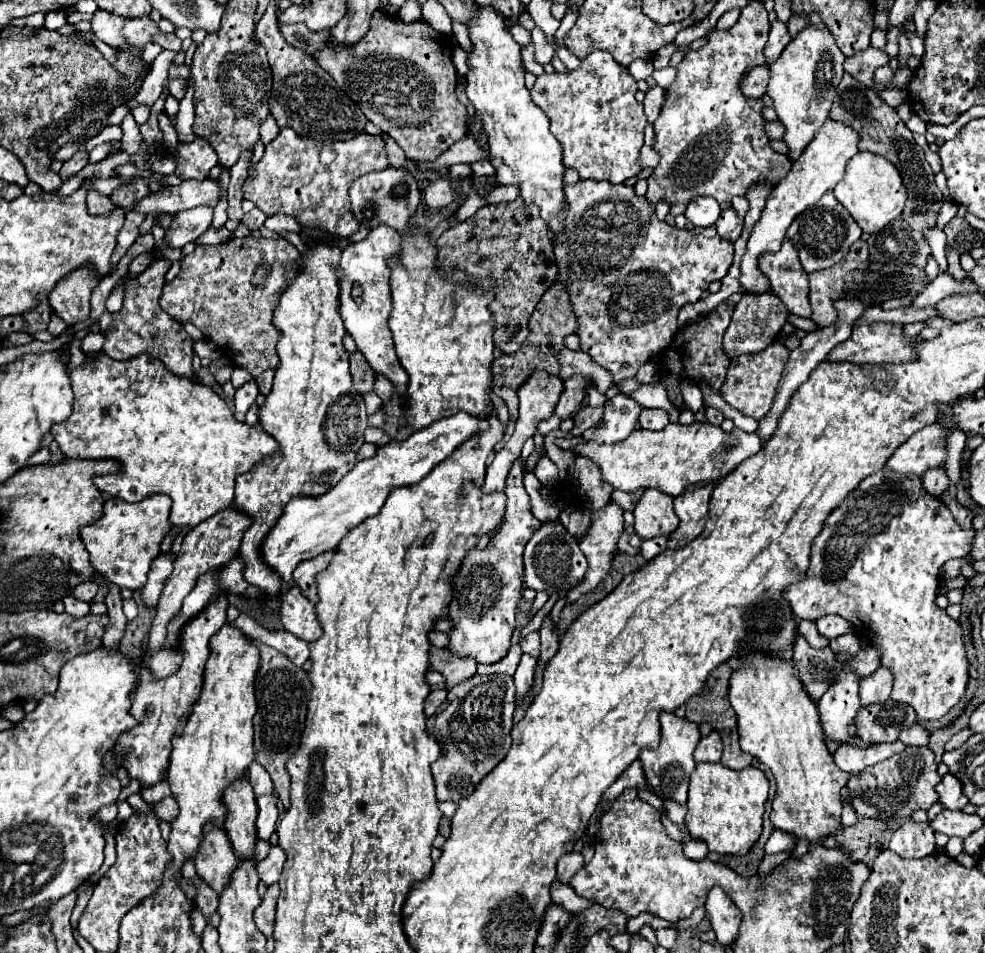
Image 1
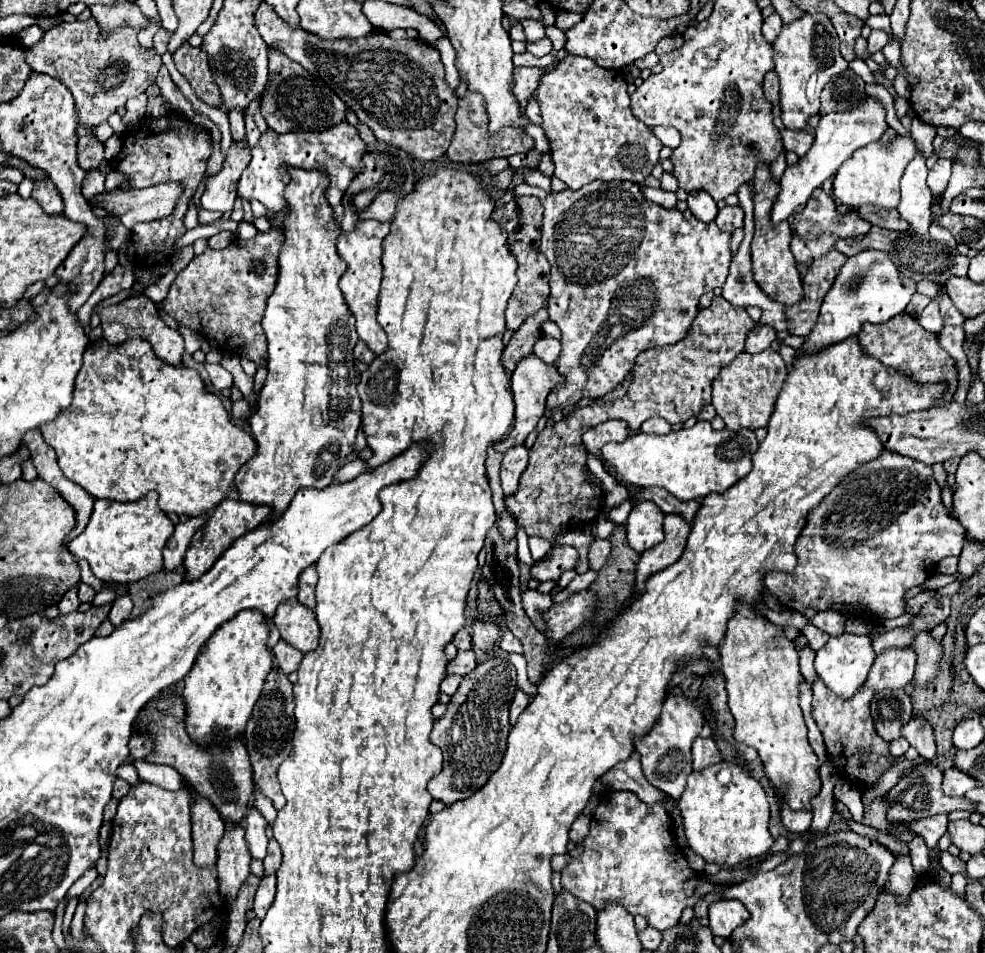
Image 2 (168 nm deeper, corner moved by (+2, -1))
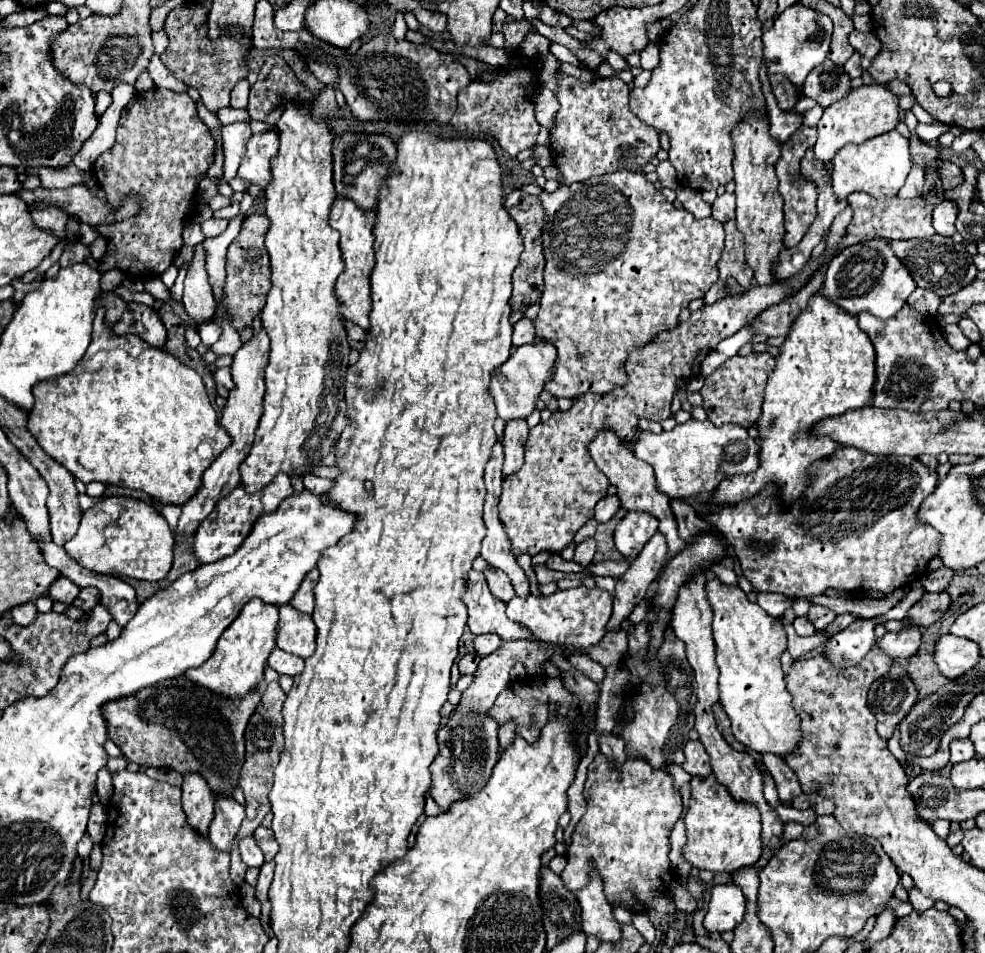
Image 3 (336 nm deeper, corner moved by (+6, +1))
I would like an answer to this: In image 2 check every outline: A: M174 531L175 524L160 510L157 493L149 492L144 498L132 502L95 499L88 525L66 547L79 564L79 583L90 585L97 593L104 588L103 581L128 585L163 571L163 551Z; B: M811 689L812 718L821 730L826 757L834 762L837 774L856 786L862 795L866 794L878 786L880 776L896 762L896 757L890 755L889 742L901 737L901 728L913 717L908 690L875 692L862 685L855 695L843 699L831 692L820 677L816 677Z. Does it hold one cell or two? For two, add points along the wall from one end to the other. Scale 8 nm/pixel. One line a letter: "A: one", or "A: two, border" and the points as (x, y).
A: two, border (75, 556), (85, 559), (91, 571), (102, 581)
B: two, border (876, 692), (869, 705), (871, 718), (876, 732), (888, 743)

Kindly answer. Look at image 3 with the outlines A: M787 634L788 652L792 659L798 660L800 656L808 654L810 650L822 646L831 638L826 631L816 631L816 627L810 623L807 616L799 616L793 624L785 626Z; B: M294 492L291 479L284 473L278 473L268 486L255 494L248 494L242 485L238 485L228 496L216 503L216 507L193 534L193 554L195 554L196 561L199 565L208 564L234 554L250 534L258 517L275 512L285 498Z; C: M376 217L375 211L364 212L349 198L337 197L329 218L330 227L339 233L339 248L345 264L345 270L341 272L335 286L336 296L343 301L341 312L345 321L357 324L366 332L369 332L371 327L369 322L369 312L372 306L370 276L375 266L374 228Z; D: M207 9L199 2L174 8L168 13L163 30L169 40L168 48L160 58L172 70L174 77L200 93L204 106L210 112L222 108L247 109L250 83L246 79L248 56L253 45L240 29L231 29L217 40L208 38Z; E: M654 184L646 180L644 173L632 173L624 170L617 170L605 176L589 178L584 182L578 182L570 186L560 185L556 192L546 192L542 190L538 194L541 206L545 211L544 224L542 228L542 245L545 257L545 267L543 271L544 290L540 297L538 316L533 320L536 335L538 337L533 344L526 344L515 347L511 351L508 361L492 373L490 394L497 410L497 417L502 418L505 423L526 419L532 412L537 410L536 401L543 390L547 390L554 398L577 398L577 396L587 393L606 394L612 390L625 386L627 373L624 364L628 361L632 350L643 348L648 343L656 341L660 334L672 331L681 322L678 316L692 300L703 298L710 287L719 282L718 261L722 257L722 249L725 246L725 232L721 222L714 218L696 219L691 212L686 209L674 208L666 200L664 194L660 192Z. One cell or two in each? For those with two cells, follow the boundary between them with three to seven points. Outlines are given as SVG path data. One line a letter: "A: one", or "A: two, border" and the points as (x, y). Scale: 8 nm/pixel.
A: two, border (793, 624), (793, 629), (799, 635), (806, 636), (816, 631)
B: one
C: one
D: two, border (245, 79), (240, 79), (231, 89), (229, 106)
E: two, border (538, 338), (548, 341), (555, 348), (557, 355), (551, 378), (544, 386), (545, 389)

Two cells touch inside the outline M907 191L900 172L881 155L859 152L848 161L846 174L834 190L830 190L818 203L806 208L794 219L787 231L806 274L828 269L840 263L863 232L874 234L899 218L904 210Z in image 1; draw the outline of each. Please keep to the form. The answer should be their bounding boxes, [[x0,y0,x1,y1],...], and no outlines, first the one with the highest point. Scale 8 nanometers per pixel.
[[833,152,907,234],[787,190,862,274]]

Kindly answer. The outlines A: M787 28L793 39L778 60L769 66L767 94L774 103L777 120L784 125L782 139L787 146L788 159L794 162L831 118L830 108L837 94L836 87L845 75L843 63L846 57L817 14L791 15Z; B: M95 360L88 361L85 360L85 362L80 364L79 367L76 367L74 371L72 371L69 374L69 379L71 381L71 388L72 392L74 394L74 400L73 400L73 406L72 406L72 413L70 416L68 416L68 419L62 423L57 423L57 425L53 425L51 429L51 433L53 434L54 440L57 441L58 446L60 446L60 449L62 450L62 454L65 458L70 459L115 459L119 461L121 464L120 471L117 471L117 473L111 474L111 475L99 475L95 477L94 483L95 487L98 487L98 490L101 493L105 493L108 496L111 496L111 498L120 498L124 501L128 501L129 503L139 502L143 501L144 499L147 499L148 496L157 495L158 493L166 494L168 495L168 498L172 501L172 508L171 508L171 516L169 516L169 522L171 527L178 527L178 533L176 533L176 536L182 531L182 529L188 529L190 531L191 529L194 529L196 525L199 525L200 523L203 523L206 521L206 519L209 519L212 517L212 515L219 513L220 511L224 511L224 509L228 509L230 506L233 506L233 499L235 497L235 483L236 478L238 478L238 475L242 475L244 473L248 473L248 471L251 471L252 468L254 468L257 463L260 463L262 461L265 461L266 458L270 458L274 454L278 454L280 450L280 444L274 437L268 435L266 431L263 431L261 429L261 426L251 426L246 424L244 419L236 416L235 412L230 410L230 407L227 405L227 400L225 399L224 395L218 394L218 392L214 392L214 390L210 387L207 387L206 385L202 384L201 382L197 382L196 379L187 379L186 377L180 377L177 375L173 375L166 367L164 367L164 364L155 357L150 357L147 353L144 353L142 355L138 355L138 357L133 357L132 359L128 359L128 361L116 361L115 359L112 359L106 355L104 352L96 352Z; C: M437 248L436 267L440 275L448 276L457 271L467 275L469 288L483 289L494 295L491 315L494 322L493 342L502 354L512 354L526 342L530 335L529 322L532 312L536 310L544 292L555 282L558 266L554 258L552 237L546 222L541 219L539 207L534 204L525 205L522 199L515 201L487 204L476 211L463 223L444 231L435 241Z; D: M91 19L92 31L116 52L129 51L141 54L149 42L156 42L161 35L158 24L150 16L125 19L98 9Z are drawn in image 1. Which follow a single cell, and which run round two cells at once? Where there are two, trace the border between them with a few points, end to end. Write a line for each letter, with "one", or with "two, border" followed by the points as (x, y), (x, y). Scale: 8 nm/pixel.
A: two, border (825, 28), (808, 25), (793, 38)
B: one
C: one
D: one

